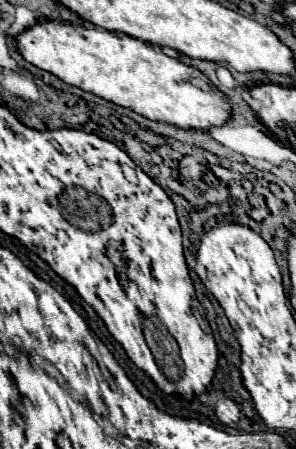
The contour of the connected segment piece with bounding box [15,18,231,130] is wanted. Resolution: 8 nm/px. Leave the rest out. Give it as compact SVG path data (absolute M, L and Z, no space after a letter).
M47 18L25 28L15 38L15 46L29 64L51 72L65 84L131 108L149 120L167 122L183 130L205 130L225 124L231 112L229 98L223 96L207 76L127 34L119 36L103 28L85 28Z

